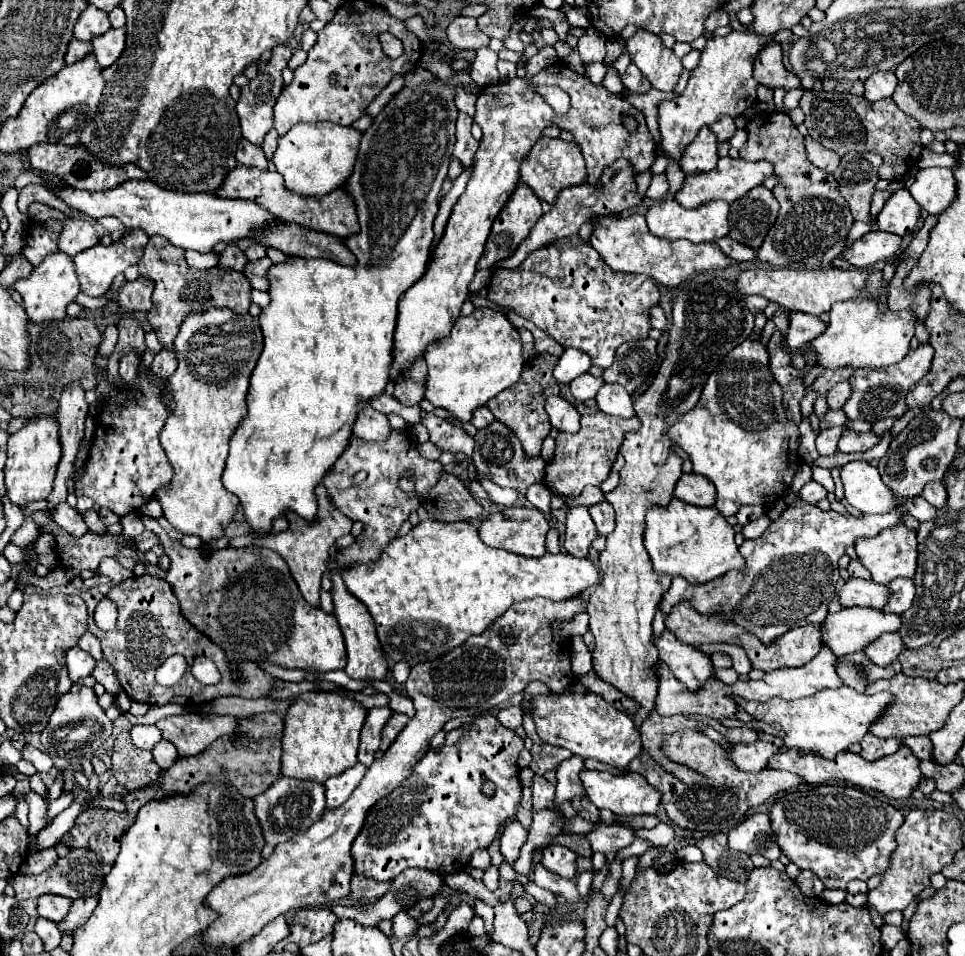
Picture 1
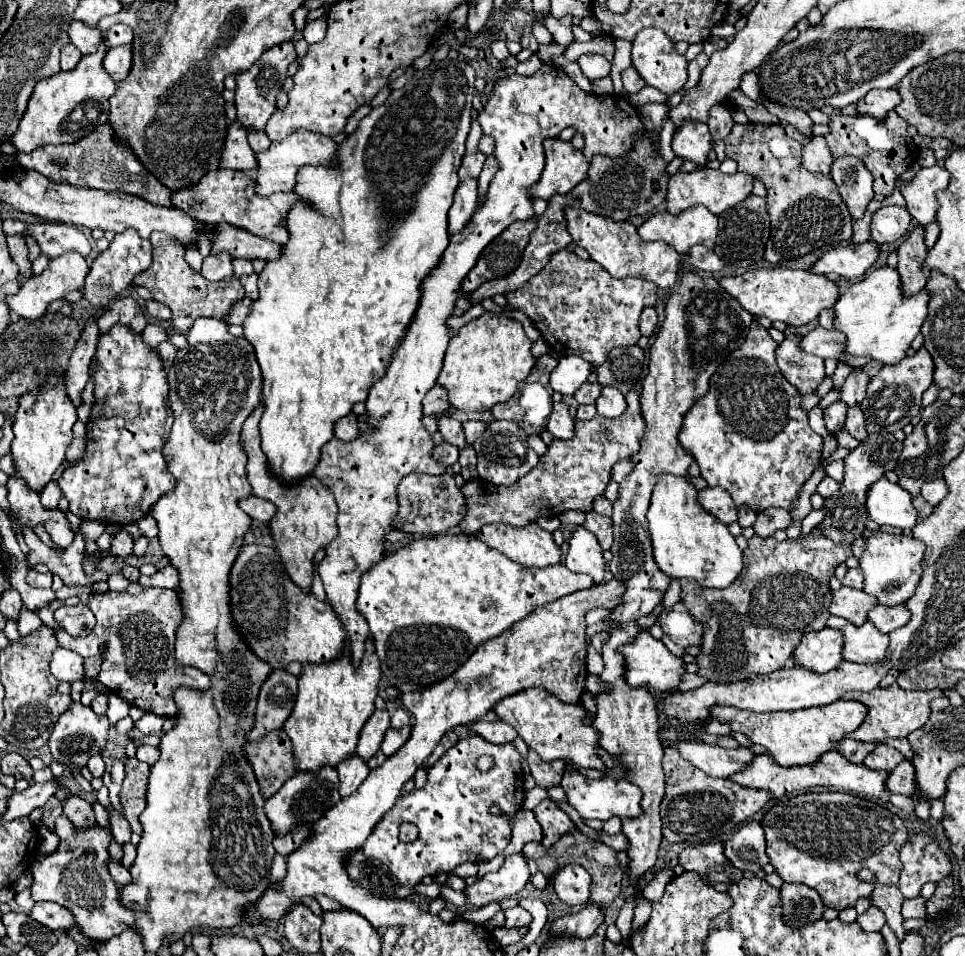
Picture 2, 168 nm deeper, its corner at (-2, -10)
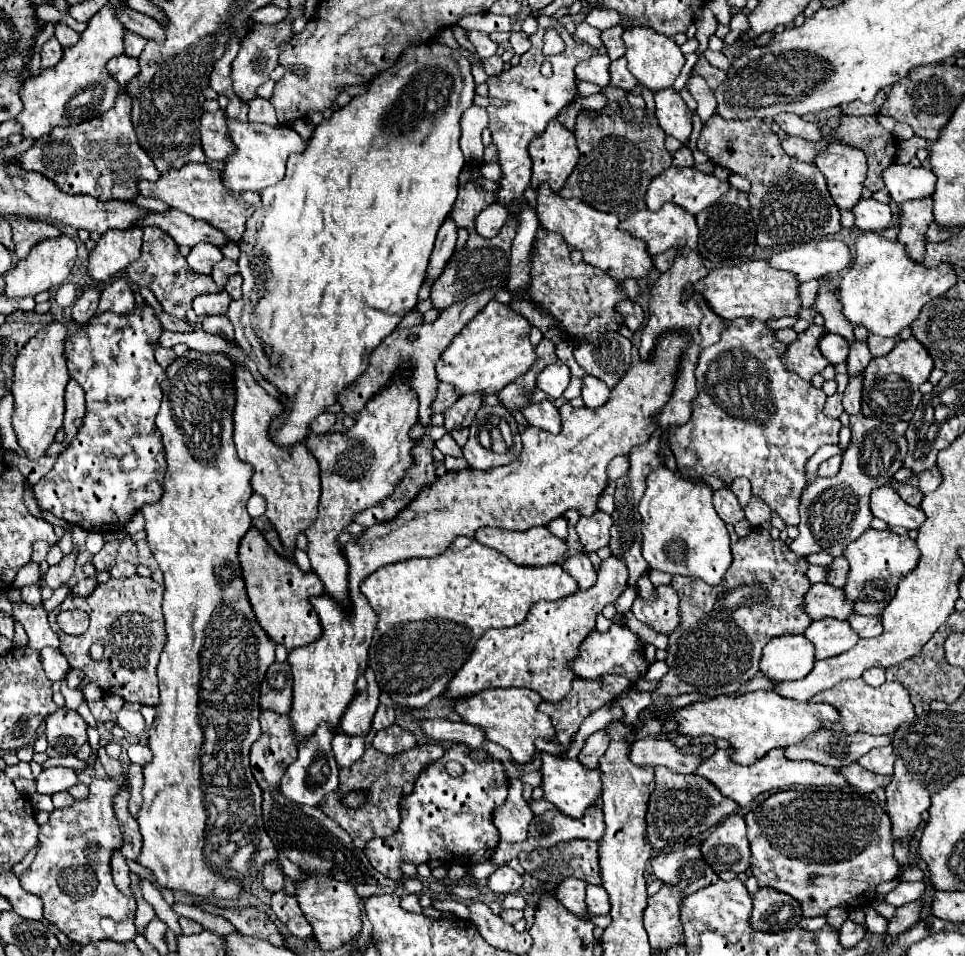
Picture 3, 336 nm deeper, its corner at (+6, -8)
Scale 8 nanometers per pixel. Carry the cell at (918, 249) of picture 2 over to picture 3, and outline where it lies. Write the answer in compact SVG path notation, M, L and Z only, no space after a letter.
M932 197L906 201L902 205L902 229L900 229L898 241L902 241L906 245L906 251L914 261L924 259L926 231L932 221L934 221Z

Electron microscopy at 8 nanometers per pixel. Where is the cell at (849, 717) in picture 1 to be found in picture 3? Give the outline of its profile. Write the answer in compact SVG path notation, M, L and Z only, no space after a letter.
M752 691L736 697L722 695L708 701L692 703L676 709L672 717L678 723L680 735L712 735L714 739L726 739L730 743L732 761L740 765L752 765L770 749L794 745L810 733L822 729L824 721L838 721L838 711L834 711L834 707L828 703L800 703L772 691Z

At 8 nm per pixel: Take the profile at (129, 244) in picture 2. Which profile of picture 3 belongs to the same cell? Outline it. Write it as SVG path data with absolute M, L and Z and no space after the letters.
M112 229L102 235L96 249L90 253L88 273L94 281L104 283L114 279L132 261L140 257L142 229Z

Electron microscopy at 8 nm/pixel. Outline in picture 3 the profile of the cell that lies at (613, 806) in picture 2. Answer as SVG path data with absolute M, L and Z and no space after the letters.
M542 753L542 791L544 799L550 801L560 813L570 817L582 817L584 809L596 803L596 797L602 791L602 781L598 769L586 769L578 759L562 759L550 753Z

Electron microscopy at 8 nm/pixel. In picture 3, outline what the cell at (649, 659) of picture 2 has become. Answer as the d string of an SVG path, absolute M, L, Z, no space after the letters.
M614 623L606 633L598 633L592 631L580 645L578 649L578 657L574 657L574 661L570 663L570 669L574 671L576 677L592 681L604 673L614 673L614 675L624 675L630 681L640 681L644 679L644 673L648 671L648 661L644 657L642 651L642 643L638 639L638 635L634 635L630 629L626 629L624 625Z

